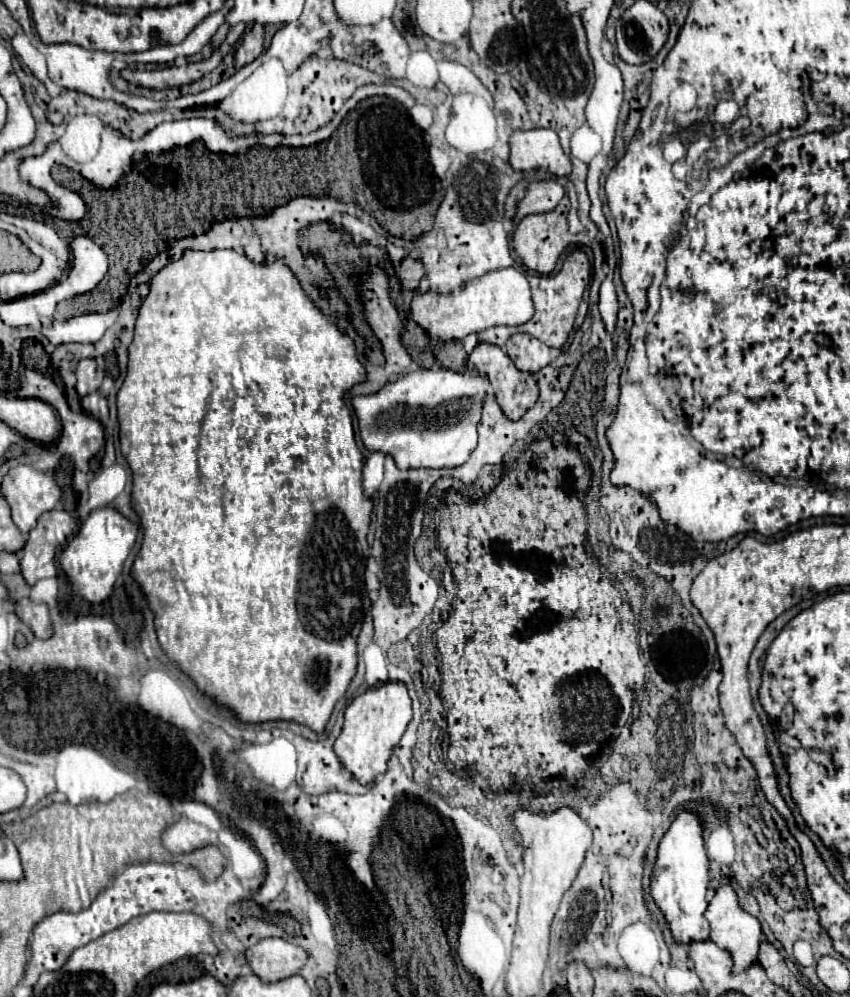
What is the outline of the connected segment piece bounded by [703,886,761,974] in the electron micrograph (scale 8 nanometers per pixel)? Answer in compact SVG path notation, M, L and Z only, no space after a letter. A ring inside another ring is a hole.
M721 886L717 888L715 896L711 898L707 912L703 914L709 924L711 924L711 942L715 942L719 948L727 950L733 958L733 972L743 972L747 966L751 966L751 962L757 958L759 952L759 938L761 938L761 926L757 922L757 918L753 918L751 914L747 914L737 900L737 894L731 886Z

